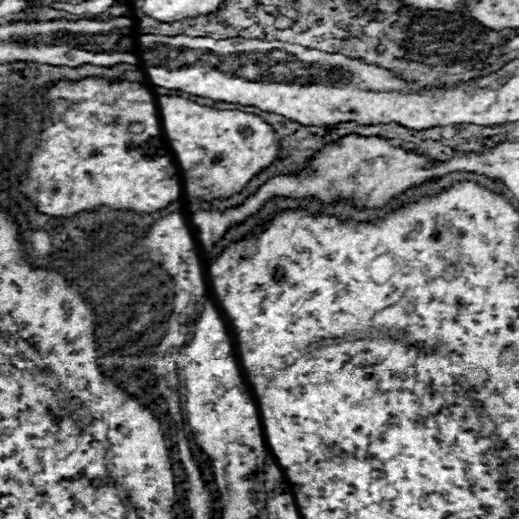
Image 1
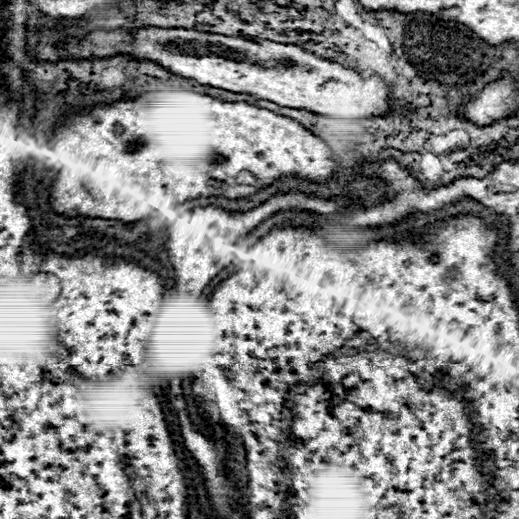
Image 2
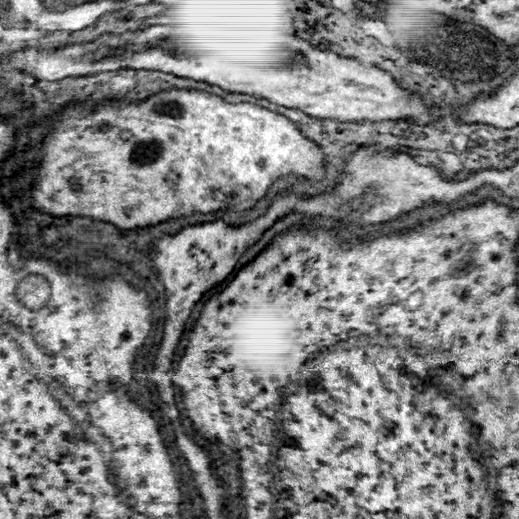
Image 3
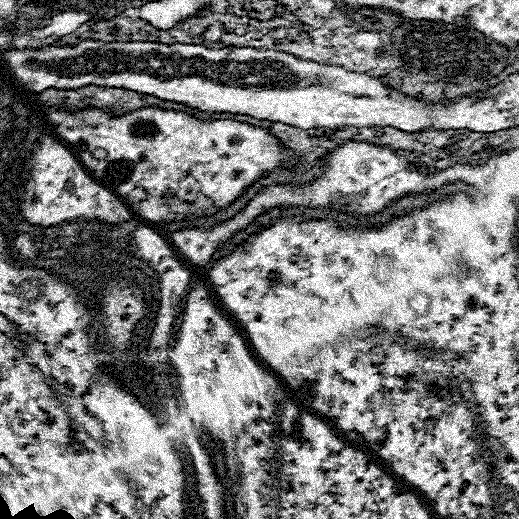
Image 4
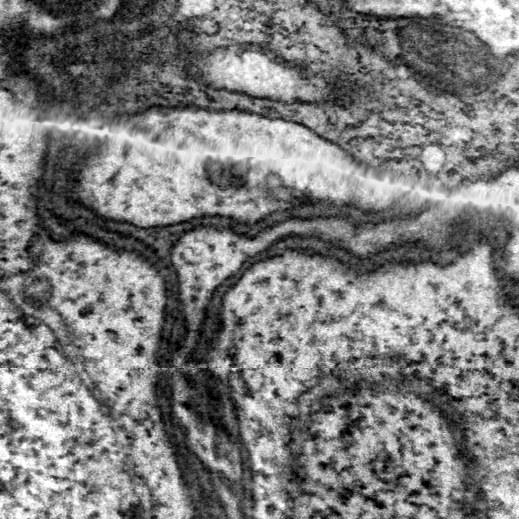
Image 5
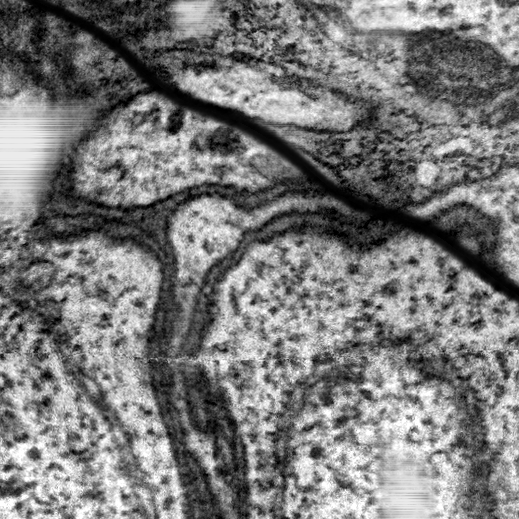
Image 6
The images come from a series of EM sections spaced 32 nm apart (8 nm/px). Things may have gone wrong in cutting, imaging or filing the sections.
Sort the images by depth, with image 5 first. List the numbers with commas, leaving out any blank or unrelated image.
5, 6, 2, 3, 4, 1

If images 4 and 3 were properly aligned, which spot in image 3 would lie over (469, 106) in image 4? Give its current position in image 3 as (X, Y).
(481, 101)

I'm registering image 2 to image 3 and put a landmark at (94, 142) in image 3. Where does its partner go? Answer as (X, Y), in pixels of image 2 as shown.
(88, 138)

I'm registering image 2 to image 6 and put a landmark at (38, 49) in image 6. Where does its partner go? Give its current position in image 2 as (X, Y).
(14, 54)

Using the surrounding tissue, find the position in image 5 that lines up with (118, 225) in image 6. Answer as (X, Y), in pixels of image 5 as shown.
(115, 242)

